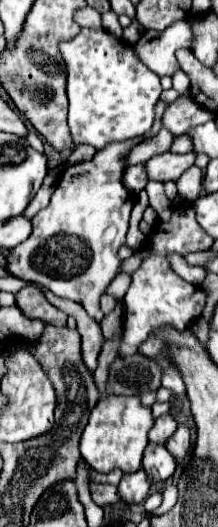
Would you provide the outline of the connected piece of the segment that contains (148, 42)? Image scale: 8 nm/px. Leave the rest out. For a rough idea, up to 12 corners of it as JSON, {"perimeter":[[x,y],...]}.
{"perimeter":[[190,16],[167,31],[145,31],[137,57],[159,77],[179,69],[175,51],[191,49]]}

